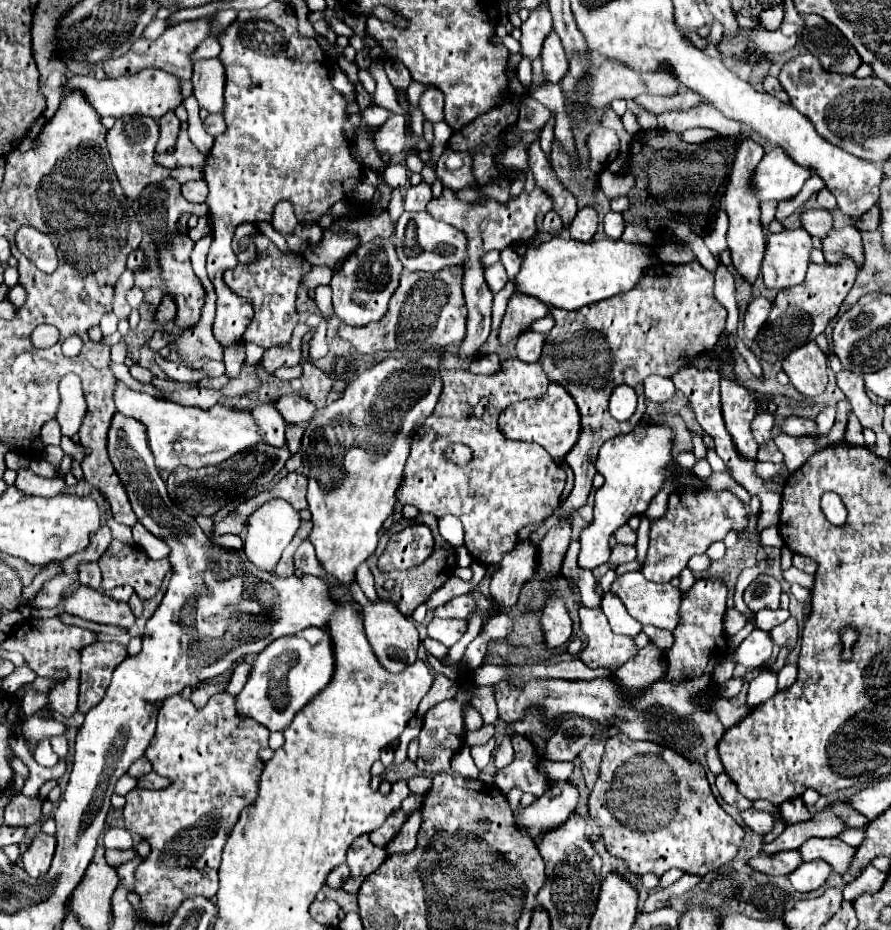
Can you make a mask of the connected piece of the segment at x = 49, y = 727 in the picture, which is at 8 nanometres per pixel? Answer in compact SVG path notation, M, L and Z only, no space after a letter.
M45 706L43 708L49 716L33 716L33 718L29 718L29 720L25 720L21 726L23 726L23 736L25 736L25 740L27 740L27 746L31 746L31 752L33 752L33 748L37 748L39 746L39 742L45 738L45 736L56 736L56 735L64 735L70 738L72 743L76 738L78 728L63 726L61 722L57 722L55 720L55 716L53 716L53 710L49 708L49 706Z

